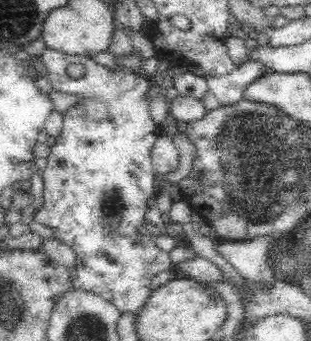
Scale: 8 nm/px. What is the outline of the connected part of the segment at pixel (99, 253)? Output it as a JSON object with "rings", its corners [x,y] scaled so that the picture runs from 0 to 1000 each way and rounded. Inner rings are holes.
{"rings":[[[154,138],[141,144],[135,161],[119,170],[119,179],[132,179],[148,191],[151,211],[141,220],[154,229],[154,238],[167,243],[170,261],[196,267],[199,273],[222,273],[251,282],[251,302],[232,308],[219,326],[203,331],[199,384],[180,405],[177,425],[167,428],[158,443],[151,487],[138,501],[138,592],[135,601],[109,619],[96,642],[132,654],[135,663],[161,669],[167,686],[174,686],[174,698],[196,713],[206,713],[215,724],[225,724],[235,745],[244,748],[241,771],[228,783],[215,786],[228,815],[232,842],[244,853],[270,853],[296,865],[315,865],[338,883],[360,889],[389,918],[441,918],[457,906],[457,900],[463,900],[463,889],[476,883],[476,871],[482,871],[486,856],[492,853],[486,839],[489,818],[495,818],[508,801],[550,792],[553,786],[543,745],[521,736],[521,730],[508,727],[508,718],[502,718],[502,692],[463,689],[447,680],[457,654],[466,654],[463,630],[469,619],[482,613],[473,589],[489,578],[489,572],[495,572],[502,548],[502,501],[486,469],[486,437],[498,422],[502,405],[511,399],[511,387],[502,387],[502,364],[482,337],[476,287],[476,261],[482,261],[492,246],[492,235],[450,214],[354,202],[347,194],[328,194],[270,161],[209,158]],[[225,185],[257,185],[257,191],[267,191],[277,199],[277,214],[270,214],[257,229],[232,229],[219,223],[219,214],[212,214],[212,196],[219,196]]]}

